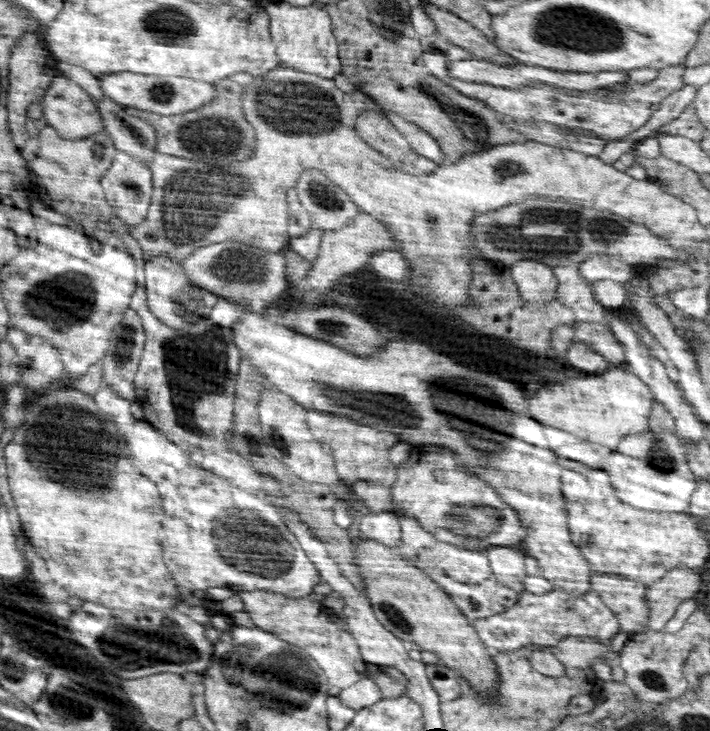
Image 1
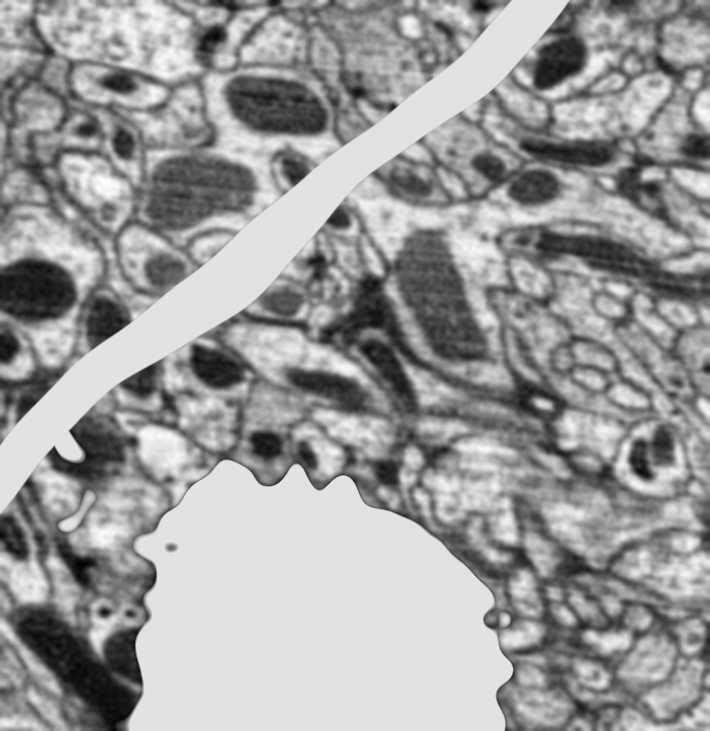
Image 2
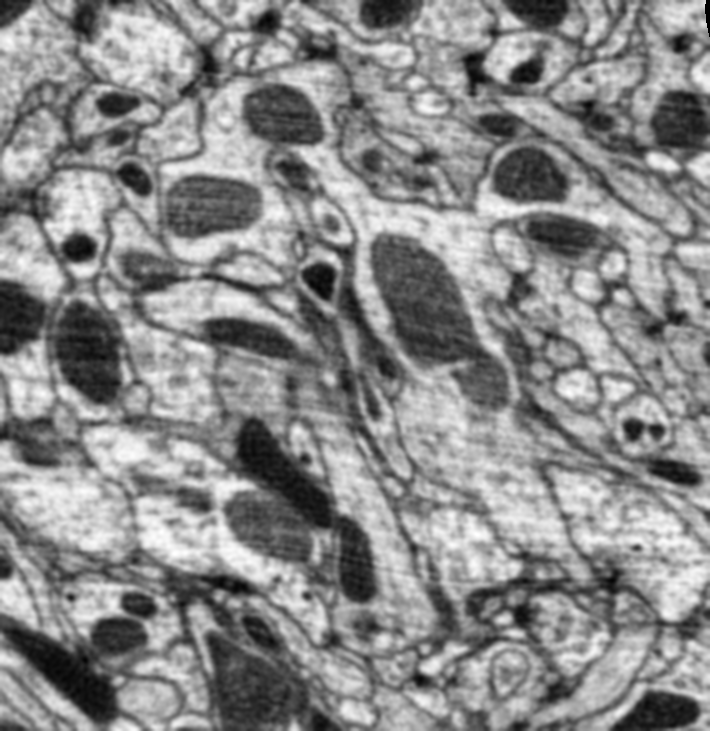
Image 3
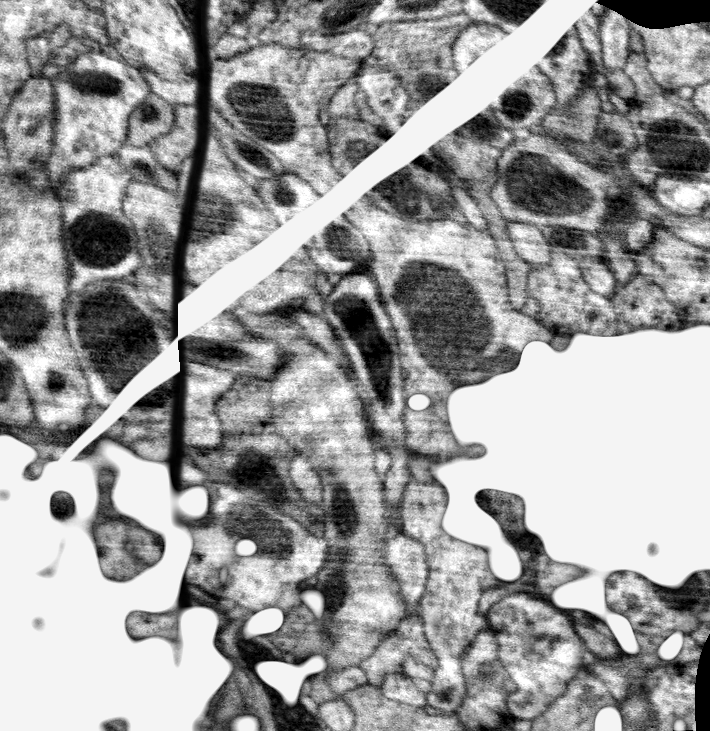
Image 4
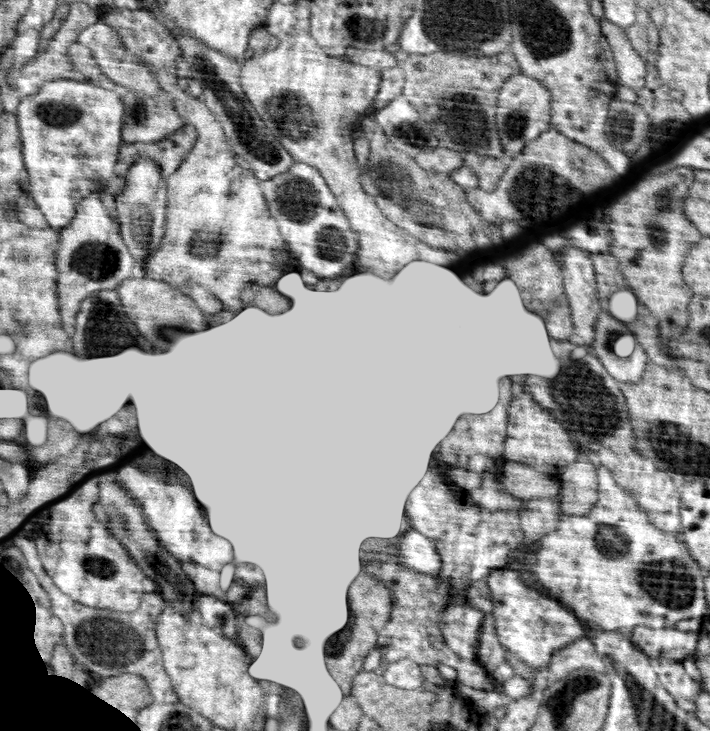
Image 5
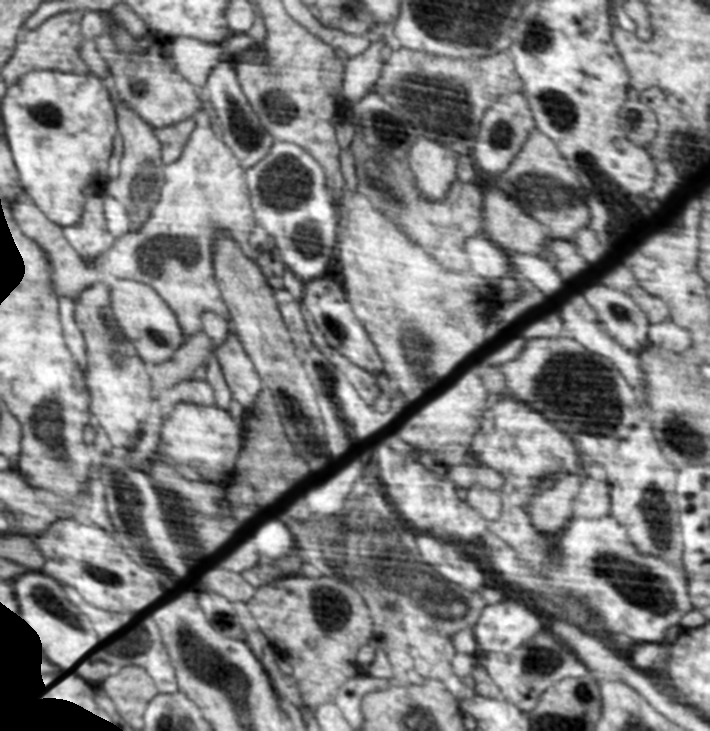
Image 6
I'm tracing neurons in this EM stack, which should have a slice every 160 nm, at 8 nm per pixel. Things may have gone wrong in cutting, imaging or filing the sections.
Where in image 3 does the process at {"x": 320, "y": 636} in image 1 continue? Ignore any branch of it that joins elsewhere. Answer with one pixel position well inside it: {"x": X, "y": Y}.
{"x": 341, "y": 677}

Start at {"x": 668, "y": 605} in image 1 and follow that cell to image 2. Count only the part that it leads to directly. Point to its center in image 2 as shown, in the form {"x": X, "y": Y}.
{"x": 655, "y": 655}

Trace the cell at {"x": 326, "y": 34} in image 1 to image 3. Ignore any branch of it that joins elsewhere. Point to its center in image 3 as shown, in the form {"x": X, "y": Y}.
{"x": 271, "y": 54}

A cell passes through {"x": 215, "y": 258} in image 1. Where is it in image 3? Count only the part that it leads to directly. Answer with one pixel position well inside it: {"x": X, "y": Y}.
{"x": 246, "y": 270}

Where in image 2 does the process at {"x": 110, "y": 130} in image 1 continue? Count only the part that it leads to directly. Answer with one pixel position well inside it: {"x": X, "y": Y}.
{"x": 122, "y": 143}

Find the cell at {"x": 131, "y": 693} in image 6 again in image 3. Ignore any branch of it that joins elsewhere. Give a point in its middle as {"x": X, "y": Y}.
{"x": 155, "y": 702}

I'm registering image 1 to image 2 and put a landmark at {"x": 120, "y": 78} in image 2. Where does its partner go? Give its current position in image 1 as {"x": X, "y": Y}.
{"x": 136, "y": 85}

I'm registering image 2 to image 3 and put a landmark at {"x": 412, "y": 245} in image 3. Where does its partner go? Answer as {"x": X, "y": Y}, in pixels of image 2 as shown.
{"x": 428, "y": 259}

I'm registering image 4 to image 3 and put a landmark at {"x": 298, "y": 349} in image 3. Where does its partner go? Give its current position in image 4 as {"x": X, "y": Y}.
{"x": 316, "y": 373}

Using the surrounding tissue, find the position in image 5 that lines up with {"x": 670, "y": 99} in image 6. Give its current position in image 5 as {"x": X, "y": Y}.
{"x": 663, "y": 90}

